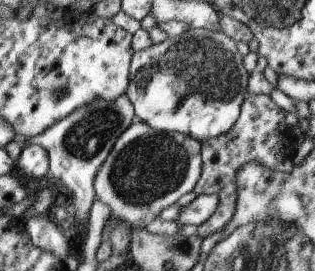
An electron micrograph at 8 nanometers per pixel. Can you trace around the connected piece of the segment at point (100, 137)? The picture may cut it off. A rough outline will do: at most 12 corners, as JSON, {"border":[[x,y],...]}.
{"border":[[122,94],[76,108],[23,146],[48,174],[86,222],[92,182],[133,107]]}

